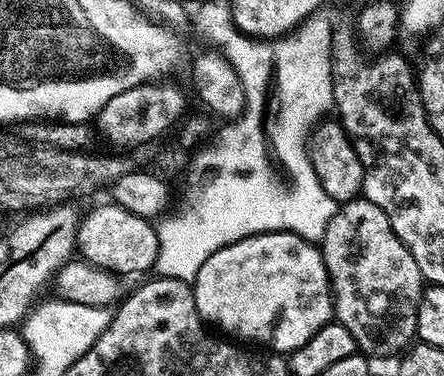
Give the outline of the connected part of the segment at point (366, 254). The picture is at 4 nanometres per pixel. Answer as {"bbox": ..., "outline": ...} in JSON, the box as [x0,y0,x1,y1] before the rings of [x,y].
{"bbox":[319,198,427,358],"outline":[[[364,198],[344,201],[319,247],[333,289],[336,323],[351,330],[358,349],[370,358],[404,353],[417,335],[417,311],[427,281],[415,266],[411,250],[391,230],[387,214]]]}

